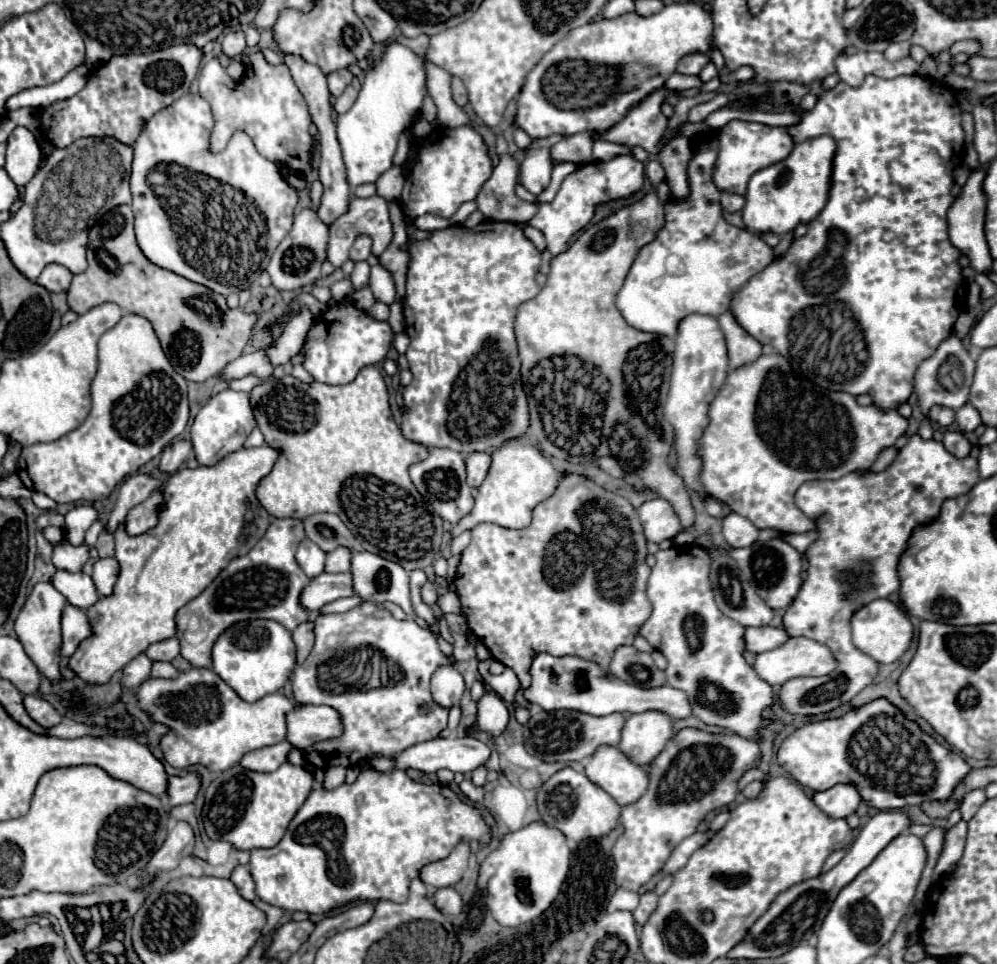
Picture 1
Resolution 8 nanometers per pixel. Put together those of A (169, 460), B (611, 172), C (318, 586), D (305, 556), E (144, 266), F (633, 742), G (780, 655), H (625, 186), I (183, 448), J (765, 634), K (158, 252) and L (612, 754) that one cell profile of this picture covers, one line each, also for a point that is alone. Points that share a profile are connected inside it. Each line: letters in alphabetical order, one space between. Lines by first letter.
A I
B H
C
D
E
F
G
J
K
L

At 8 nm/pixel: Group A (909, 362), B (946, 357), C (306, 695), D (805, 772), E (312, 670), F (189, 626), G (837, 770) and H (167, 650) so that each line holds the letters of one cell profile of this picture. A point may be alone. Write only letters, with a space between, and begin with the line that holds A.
A
B
C E
D G
F
H

